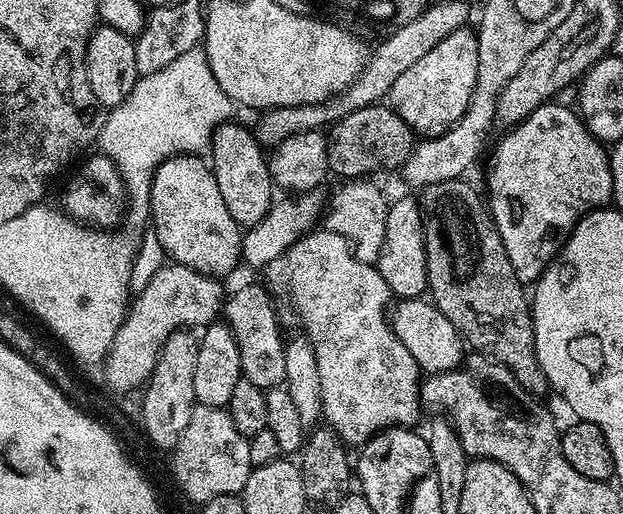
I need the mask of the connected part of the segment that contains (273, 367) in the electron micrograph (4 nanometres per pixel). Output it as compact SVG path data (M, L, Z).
M244 284L233 296L231 293L225 299L222 316L238 342L243 379L265 390L281 387L285 383L286 374L286 340L280 337L280 322L276 318L271 294L260 284Z

